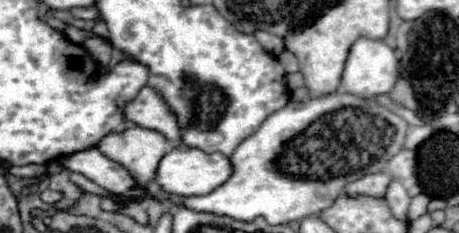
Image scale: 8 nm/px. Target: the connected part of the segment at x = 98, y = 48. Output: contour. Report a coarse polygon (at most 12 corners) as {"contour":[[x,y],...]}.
{"contour":[[88,38],[86,50],[94,54],[98,64],[110,62],[112,46],[104,38]]}

